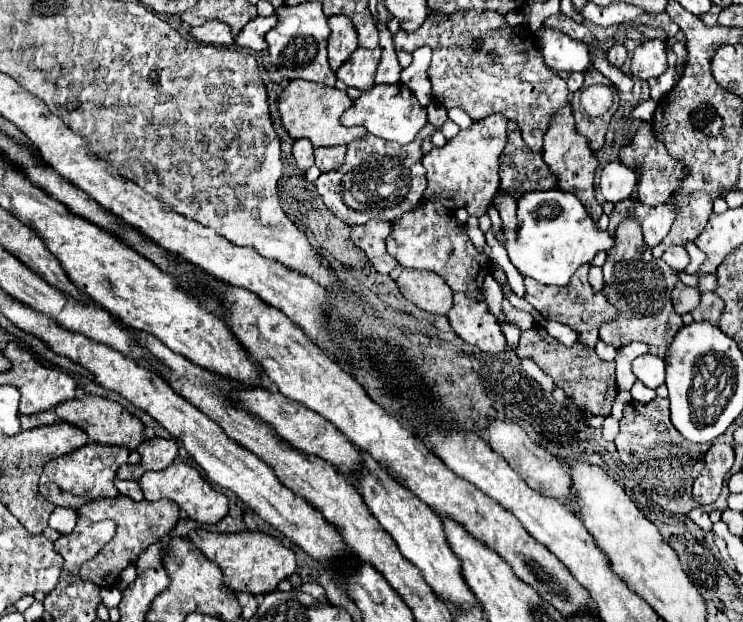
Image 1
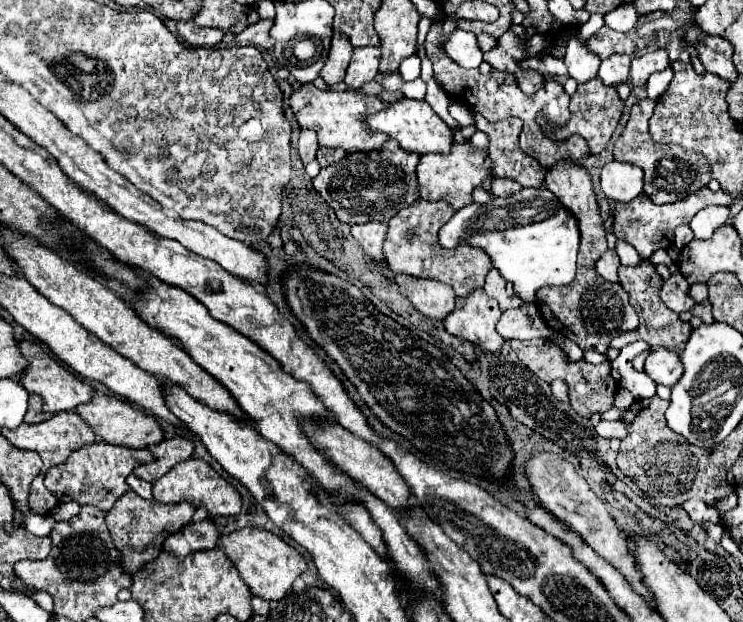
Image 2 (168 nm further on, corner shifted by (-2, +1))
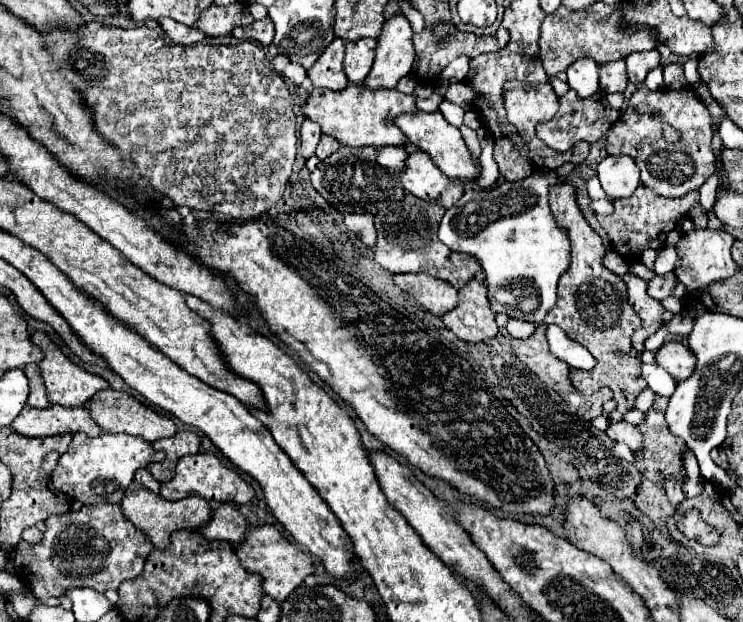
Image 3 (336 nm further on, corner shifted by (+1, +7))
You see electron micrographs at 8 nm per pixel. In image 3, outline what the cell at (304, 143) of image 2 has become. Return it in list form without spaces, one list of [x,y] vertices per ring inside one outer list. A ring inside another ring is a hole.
[[[305,119],[301,125],[301,155],[305,159],[309,159],[315,153],[315,147],[319,143],[321,137],[321,129],[317,123],[313,123],[311,119]]]

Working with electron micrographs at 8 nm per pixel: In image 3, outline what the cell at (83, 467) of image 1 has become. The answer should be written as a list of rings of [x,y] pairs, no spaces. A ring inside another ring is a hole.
[[[79,433],[73,435],[73,441],[67,453],[61,455],[57,467],[51,473],[53,489],[67,493],[73,501],[81,501],[83,505],[95,503],[119,503],[125,489],[133,481],[137,469],[149,465],[151,461],[163,461],[165,453],[155,451],[153,445],[139,437],[129,435],[107,435],[101,433],[99,437],[89,439],[87,435]]]

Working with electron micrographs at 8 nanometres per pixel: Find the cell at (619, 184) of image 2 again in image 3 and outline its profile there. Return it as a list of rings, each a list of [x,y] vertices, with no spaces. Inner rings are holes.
[[[607,155],[597,165],[597,177],[603,191],[613,199],[629,197],[639,187],[639,167],[627,155]]]

